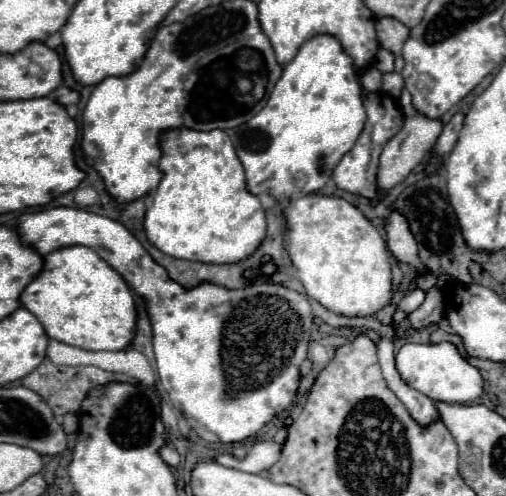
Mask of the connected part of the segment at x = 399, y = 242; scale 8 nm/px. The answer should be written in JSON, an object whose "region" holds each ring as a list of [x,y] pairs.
{"region":[[[399,211],[389,213],[385,223],[385,233],[387,233],[387,249],[399,263],[407,263],[413,267],[421,265],[419,247],[409,229],[409,221]]]}

